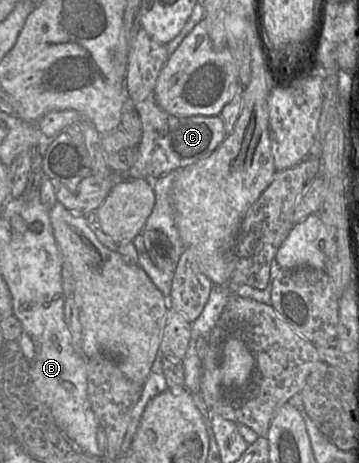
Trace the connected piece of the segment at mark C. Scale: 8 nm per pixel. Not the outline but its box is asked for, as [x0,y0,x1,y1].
[114,28,228,179]

